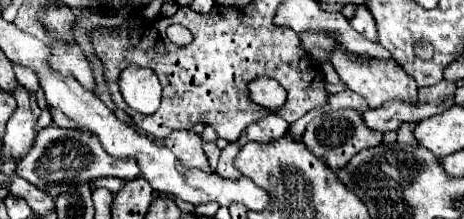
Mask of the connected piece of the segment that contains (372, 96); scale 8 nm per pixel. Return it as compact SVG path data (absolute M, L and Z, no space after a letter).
M337 46L337 50L331 54L331 62L341 76L341 80L347 84L347 88L353 88L353 92L361 94L369 108L381 108L389 100L401 100L401 102L417 102L417 84L413 76L409 76L395 60L381 62L373 60L371 64L363 64L361 60L355 60L347 50Z

